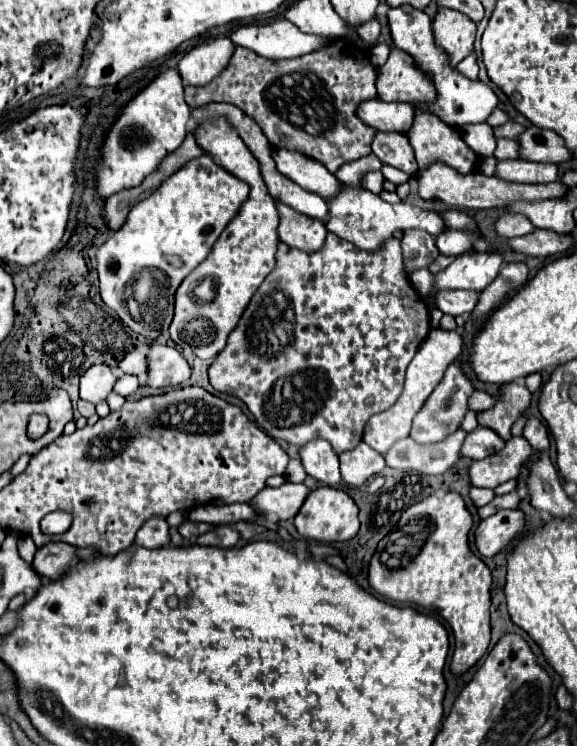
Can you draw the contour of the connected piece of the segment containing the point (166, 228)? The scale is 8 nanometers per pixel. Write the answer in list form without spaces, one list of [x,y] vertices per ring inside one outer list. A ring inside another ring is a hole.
[[[209,155],[183,165],[155,193],[137,203],[123,227],[97,249],[103,303],[133,331],[139,331],[147,339],[159,337],[171,325],[175,289],[211,253],[213,243],[237,215],[247,195],[249,185],[213,163]],[[161,255],[177,255],[181,265],[175,267]]]

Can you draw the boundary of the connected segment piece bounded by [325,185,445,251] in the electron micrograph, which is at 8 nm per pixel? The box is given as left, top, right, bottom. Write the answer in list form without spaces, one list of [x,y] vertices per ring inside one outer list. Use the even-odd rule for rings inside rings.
[[[341,185],[339,193],[327,201],[329,203],[329,219],[327,223],[327,231],[335,233],[341,239],[351,241],[353,245],[357,245],[359,249],[377,249],[383,241],[387,241],[389,237],[393,237],[395,229],[425,229],[431,235],[439,235],[445,229],[443,219],[439,217],[439,213],[431,211],[431,209],[423,209],[423,207],[415,207],[409,203],[385,203],[379,195],[363,189],[363,187],[351,187],[351,185]]]

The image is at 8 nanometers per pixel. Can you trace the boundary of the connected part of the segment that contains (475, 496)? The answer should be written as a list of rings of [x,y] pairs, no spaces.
[[[471,487],[469,497],[471,497],[471,501],[473,501],[475,507],[483,507],[483,505],[491,503],[491,499],[495,497],[495,493],[493,493],[491,489],[477,489],[477,487]]]

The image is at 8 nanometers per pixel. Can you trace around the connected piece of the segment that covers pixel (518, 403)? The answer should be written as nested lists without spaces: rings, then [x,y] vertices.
[[[507,383],[499,387],[495,405],[483,413],[477,413],[477,423],[481,427],[489,427],[491,431],[495,431],[499,437],[503,437],[503,441],[509,441],[509,429],[515,423],[515,419],[521,417],[521,413],[529,407],[529,401],[531,393],[523,383]]]

